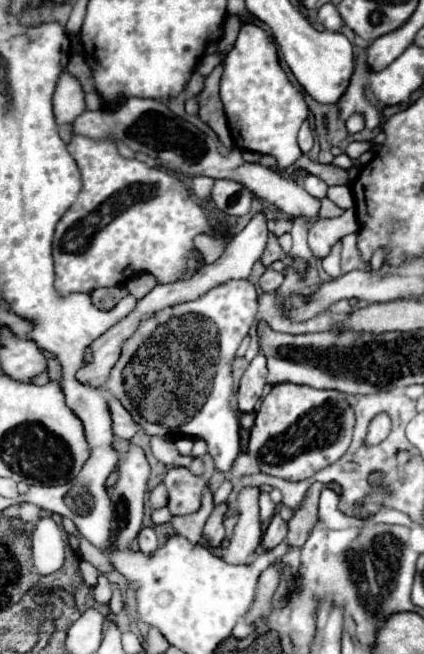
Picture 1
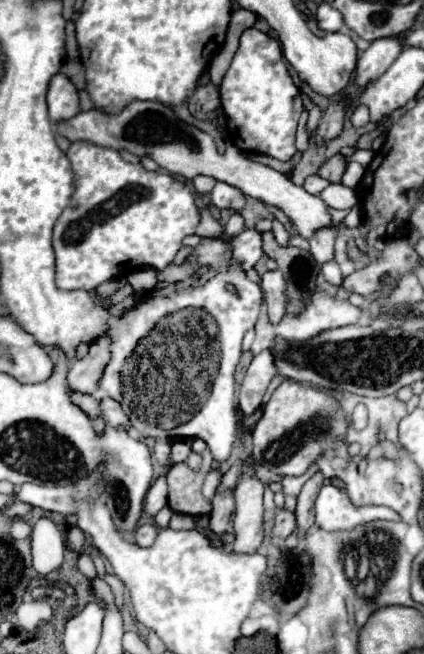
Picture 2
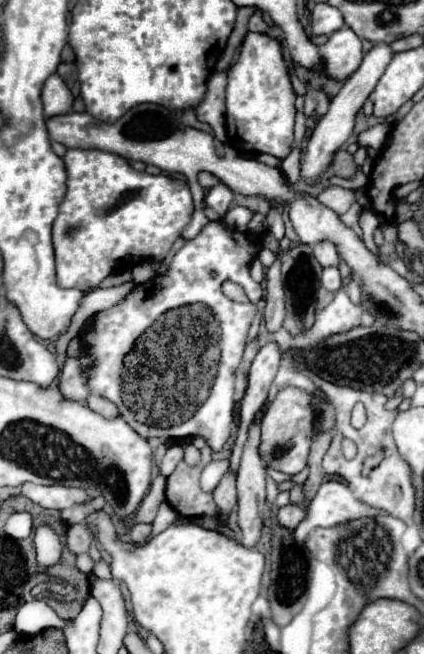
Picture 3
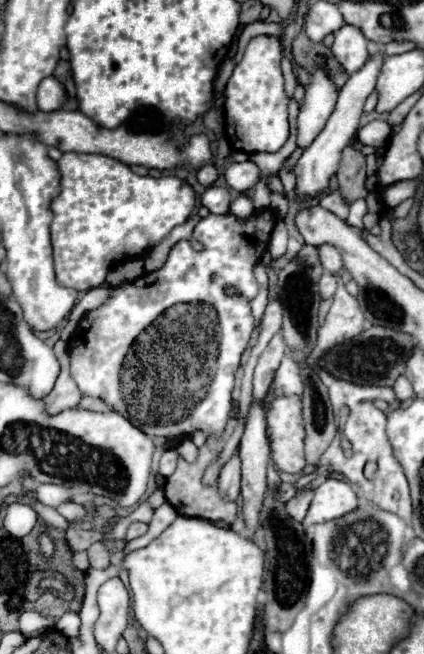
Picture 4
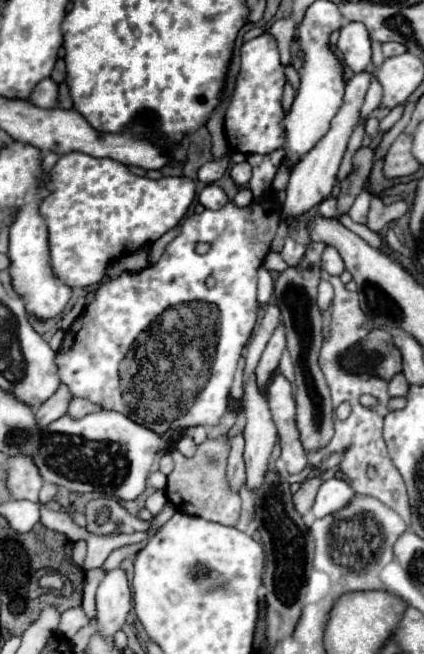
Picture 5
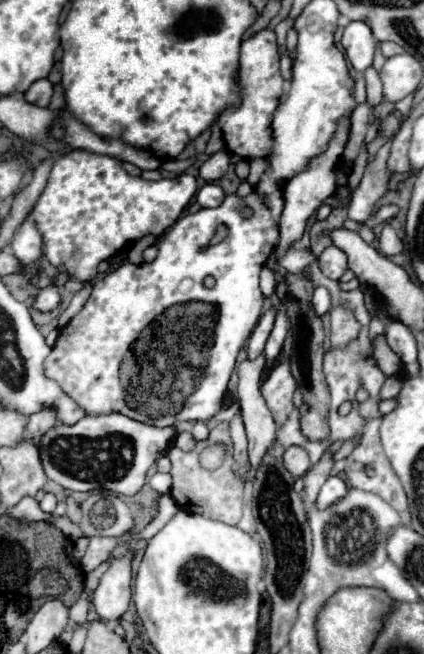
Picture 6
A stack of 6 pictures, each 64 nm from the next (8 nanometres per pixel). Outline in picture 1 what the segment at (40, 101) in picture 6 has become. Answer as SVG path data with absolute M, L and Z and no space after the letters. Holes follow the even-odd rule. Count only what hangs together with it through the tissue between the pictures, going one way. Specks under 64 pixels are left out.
M62 72L56 82L56 90L52 96L52 110L54 110L54 120L58 126L70 124L72 120L76 120L76 116L80 116L86 110L82 86L68 72Z

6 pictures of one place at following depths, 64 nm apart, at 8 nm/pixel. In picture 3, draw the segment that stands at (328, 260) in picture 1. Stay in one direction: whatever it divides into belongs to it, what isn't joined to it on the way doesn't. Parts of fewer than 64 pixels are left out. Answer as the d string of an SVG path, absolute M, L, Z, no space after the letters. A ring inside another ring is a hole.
M326 268L326 270L322 272L322 278L320 278L320 282L322 282L322 286L324 286L326 290L330 290L330 292L336 292L336 290L342 286L342 278L340 278L340 272L338 272L338 268Z

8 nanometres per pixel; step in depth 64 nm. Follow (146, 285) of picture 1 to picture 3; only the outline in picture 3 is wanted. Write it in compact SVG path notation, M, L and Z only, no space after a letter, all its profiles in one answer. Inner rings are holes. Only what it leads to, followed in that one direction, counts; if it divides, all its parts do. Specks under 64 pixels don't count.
M142 262L132 270L132 276L134 276L134 284L142 284L144 280L150 280L154 276L154 272L146 262Z

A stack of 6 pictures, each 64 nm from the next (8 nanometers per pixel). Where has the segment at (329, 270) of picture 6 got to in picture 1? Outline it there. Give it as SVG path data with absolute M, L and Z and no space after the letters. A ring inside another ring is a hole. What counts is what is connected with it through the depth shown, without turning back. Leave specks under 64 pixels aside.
M346 210L340 218L320 218L308 230L308 244L316 258L326 258L332 246L346 234L358 232L360 224L356 218L356 210Z

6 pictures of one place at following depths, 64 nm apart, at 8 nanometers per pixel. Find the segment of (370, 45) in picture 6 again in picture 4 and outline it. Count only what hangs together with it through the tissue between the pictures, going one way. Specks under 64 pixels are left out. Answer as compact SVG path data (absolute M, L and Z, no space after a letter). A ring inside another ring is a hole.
M346 24L336 32L332 52L348 74L358 72L366 64L366 60L368 60L366 44L368 44L368 40L362 34L362 30L352 24Z

